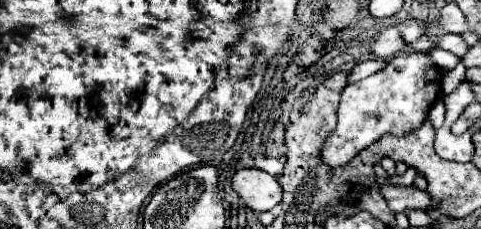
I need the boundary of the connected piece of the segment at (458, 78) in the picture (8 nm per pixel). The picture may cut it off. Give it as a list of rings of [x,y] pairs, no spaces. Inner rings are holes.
[[[459,63],[459,65],[457,65],[453,71],[449,71],[447,77],[443,79],[443,83],[447,83],[447,85],[443,85],[443,91],[445,91],[445,93],[451,93],[463,79],[465,79],[465,65]]]

